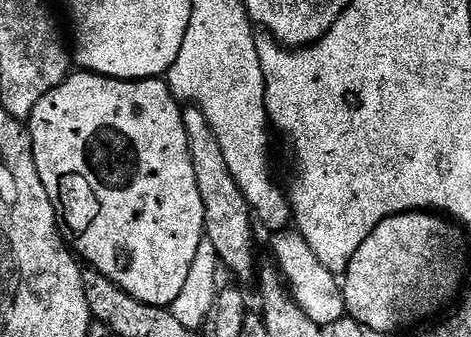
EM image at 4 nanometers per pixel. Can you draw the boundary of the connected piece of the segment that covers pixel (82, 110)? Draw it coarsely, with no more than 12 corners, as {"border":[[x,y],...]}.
{"border":[[72,72],[27,119],[60,235],[171,307],[205,241],[160,78]]}

